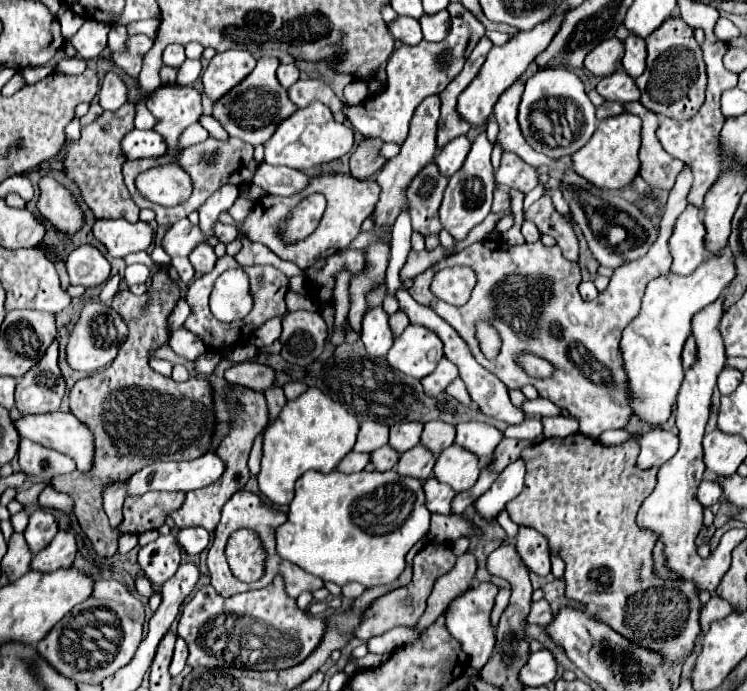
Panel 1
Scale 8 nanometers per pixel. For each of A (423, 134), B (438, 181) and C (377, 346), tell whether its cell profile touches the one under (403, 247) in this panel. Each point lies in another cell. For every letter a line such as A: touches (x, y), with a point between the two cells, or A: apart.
A: touches (396, 218)
B: touches (410, 219)
C: touches (385, 310)

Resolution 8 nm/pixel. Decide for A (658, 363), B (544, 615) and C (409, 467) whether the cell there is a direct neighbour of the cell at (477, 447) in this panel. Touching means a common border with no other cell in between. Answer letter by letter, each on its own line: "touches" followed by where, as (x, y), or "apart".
A: apart
B: apart
C: apart

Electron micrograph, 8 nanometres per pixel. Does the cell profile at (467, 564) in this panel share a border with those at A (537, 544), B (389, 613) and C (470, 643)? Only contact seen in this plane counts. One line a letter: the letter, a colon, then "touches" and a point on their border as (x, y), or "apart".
A: apart
B: touches (431, 591)
C: touches (458, 596)

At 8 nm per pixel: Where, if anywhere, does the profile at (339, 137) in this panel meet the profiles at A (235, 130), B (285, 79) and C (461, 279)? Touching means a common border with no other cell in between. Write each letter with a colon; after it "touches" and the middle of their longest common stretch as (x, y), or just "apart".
A: touches (277, 125)
B: apart
C: apart

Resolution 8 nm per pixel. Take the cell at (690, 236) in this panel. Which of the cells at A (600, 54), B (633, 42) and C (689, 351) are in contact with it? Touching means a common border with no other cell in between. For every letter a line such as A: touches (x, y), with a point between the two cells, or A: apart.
A: apart
B: apart
C: apart

